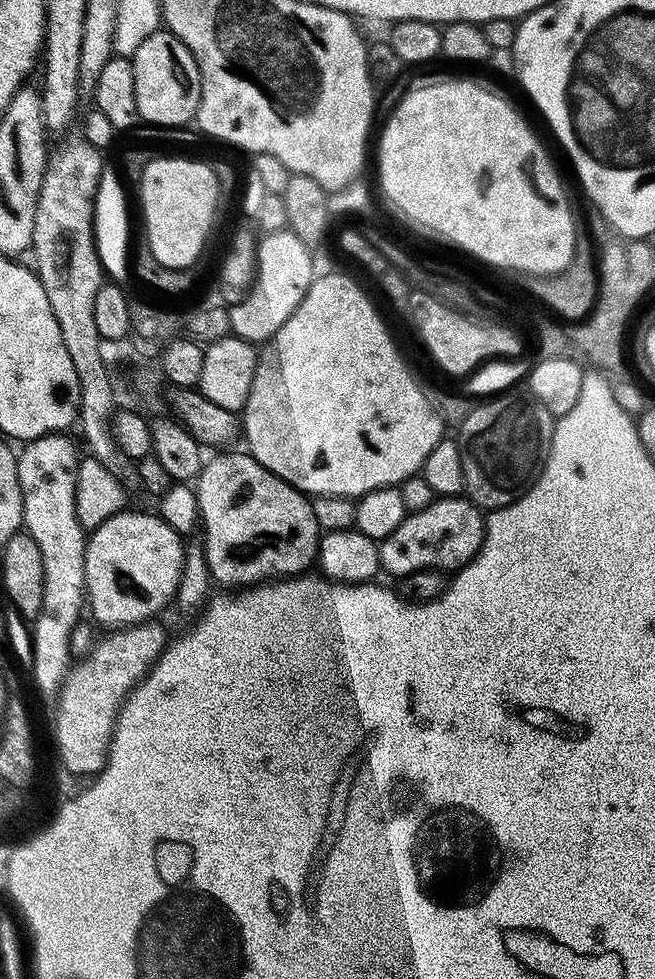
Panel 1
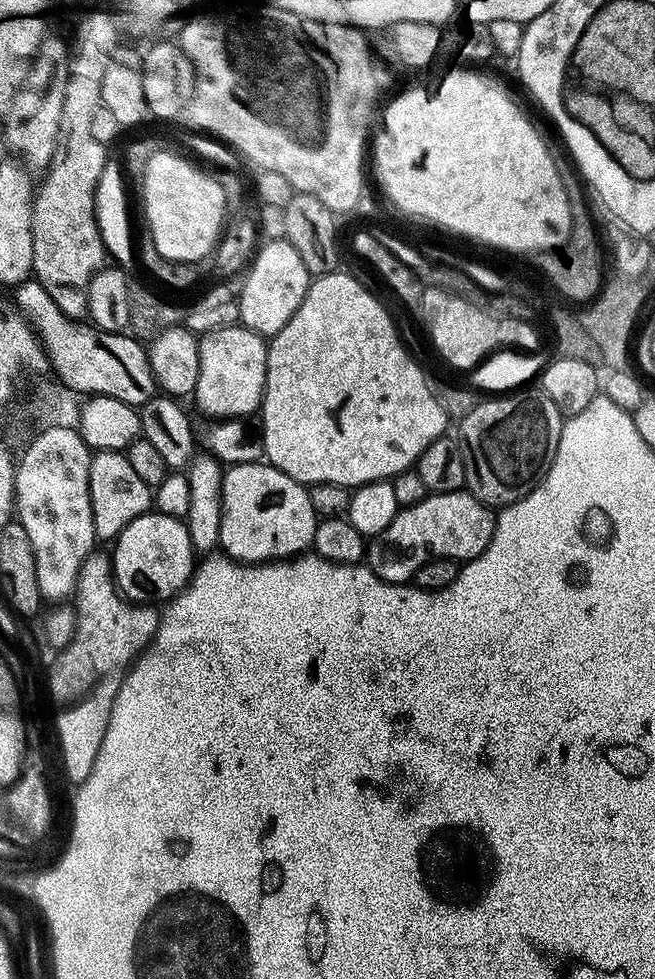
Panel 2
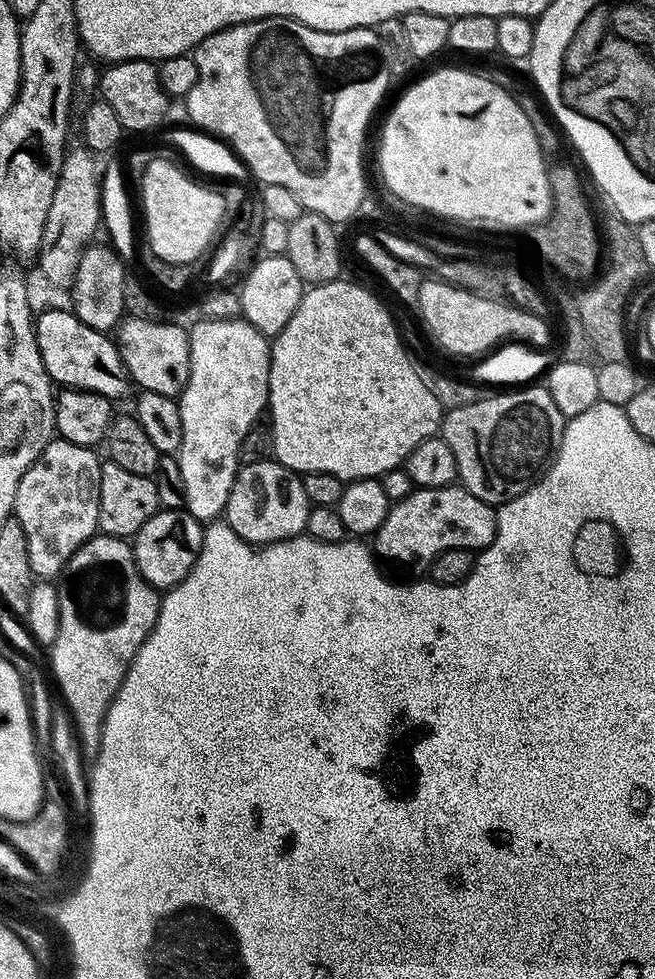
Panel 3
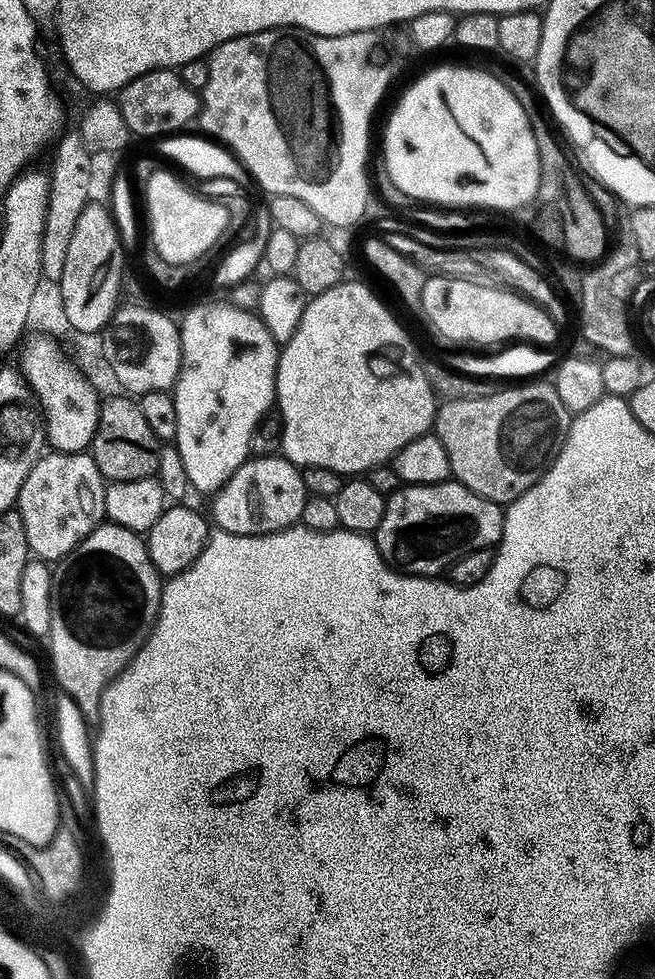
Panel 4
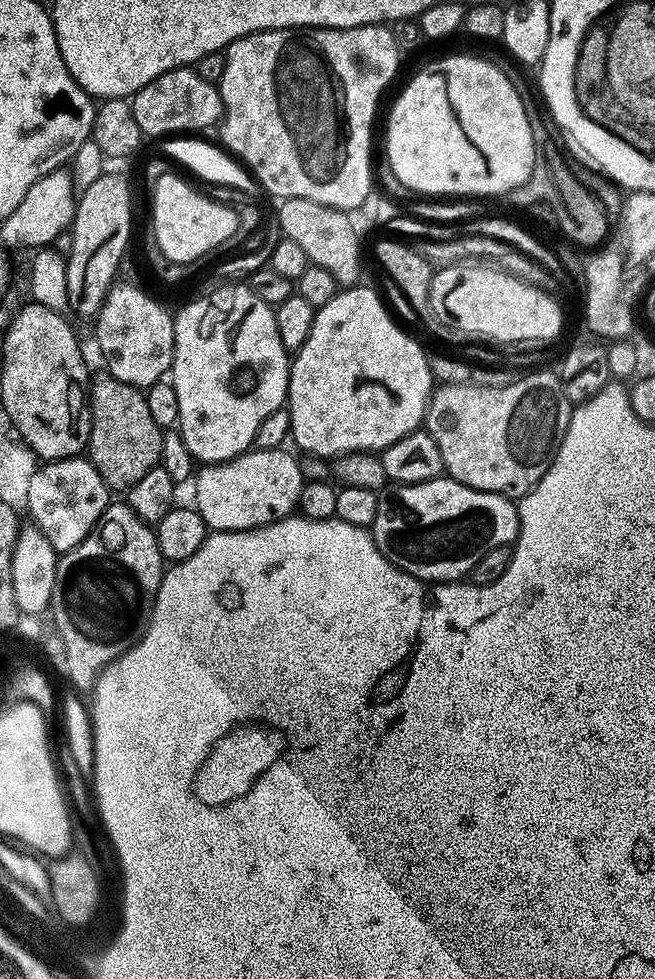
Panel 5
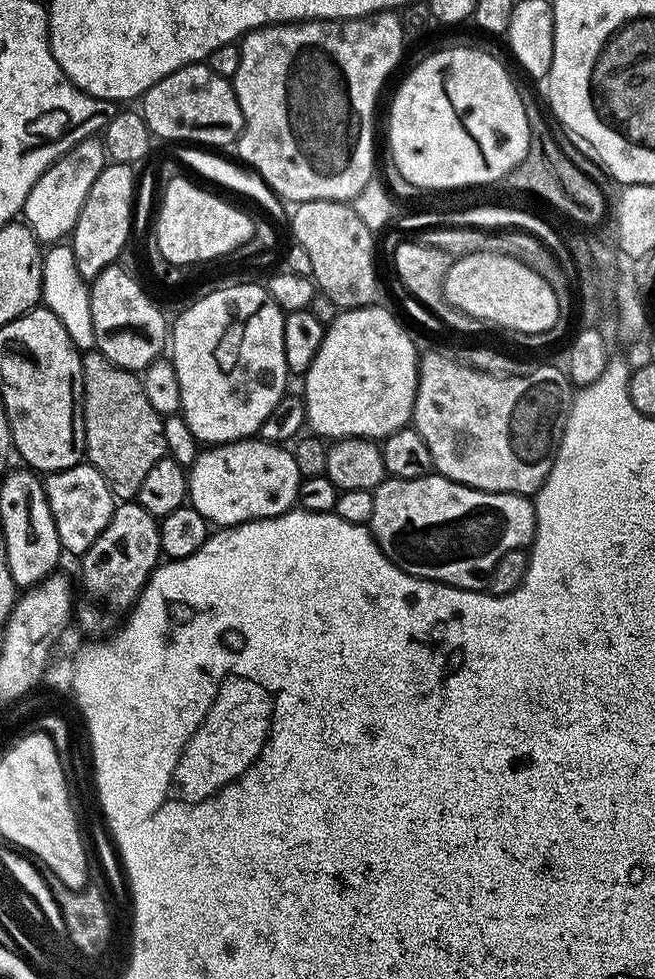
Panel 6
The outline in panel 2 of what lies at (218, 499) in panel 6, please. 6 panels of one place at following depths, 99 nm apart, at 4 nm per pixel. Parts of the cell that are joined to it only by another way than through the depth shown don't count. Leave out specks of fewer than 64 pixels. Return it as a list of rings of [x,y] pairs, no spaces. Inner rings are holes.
[[[261,462],[261,464],[234,463],[225,471],[222,489],[222,516],[219,547],[222,549],[223,555],[231,556],[232,559],[238,560],[242,564],[275,562],[307,553],[312,547],[314,530],[318,523],[316,511],[308,497],[308,488],[267,462]]]

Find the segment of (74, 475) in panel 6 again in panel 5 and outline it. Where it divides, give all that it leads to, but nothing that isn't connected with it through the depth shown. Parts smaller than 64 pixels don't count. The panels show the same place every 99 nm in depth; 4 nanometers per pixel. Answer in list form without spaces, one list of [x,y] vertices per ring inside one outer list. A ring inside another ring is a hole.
[[[72,456],[68,460],[50,460],[41,463],[36,468],[30,481],[29,502],[26,509],[27,515],[32,515],[31,523],[40,528],[41,533],[49,539],[51,546],[57,554],[69,552],[78,542],[90,534],[90,530],[98,522],[98,518],[106,510],[110,502],[110,490],[102,482],[98,470],[92,465],[92,461],[80,456]]]

